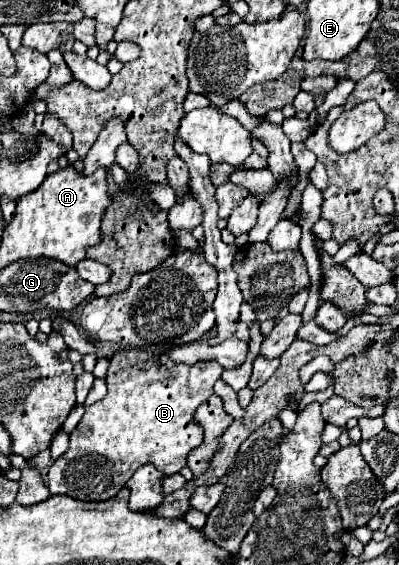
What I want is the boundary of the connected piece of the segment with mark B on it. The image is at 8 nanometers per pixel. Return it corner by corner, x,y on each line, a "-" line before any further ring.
119,350
111,356
111,366
107,370
107,396
85,408
85,414
77,428
71,432
69,448
63,456
59,456
47,472
47,486
51,494
65,494
77,500
109,500
113,498
127,480
135,474
135,470
143,464
155,464
157,470
167,474
177,474
185,466
187,454
203,442
203,430
193,420
195,408
205,402
213,394
213,384
221,378
223,366
215,364
215,360
197,362
193,366
177,364
173,360
153,354
153,358
145,362
137,362
133,350

